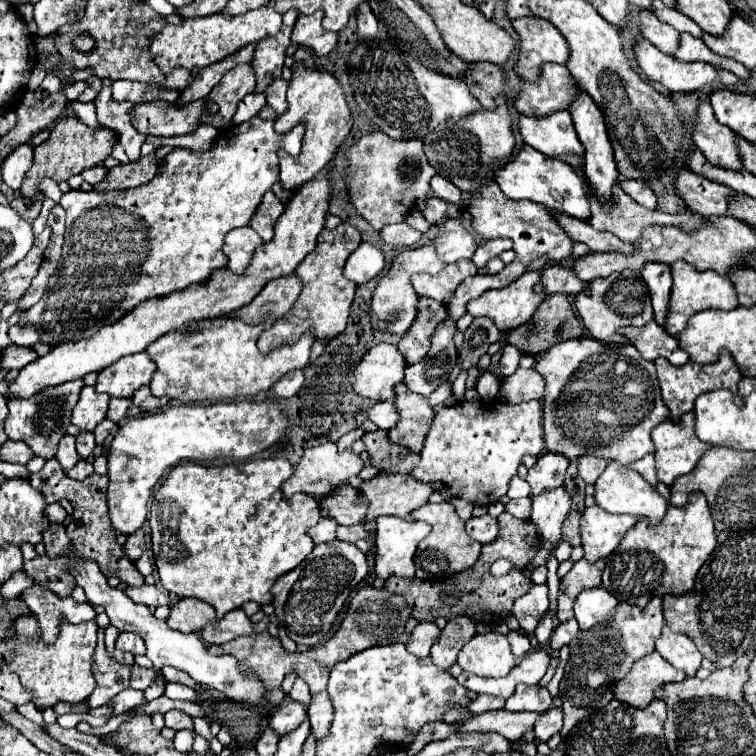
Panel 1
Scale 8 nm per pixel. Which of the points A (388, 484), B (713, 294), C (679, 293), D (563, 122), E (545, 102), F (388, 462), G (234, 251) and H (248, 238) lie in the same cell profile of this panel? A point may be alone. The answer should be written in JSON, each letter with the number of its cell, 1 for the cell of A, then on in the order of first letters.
{"A":1,"B":2,"C":2,"D":3,"E":4,"F":5,"G":6,"H":6}

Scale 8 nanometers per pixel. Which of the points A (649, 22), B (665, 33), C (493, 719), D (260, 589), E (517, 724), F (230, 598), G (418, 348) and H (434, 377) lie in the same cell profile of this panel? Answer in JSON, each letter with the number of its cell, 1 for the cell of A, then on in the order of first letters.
{"A":1,"B":1,"C":2,"D":3,"E":2,"F":3,"G":4,"H":5}

